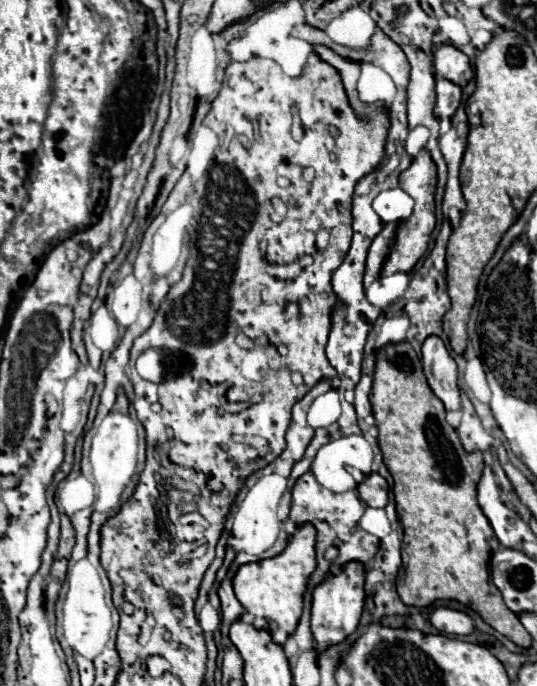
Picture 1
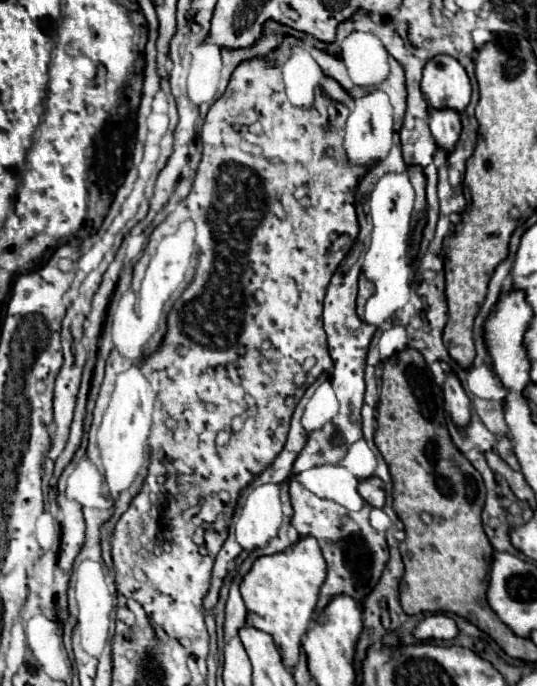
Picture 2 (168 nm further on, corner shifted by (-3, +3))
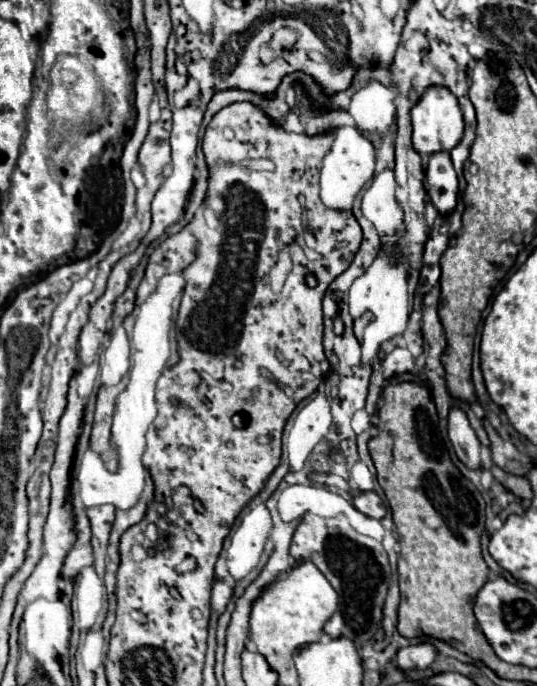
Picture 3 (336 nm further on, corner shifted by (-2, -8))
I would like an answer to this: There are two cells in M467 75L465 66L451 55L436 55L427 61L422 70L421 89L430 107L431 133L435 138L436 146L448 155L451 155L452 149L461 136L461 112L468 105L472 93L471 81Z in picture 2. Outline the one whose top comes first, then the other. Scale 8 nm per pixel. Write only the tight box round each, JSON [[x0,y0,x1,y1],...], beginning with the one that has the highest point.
[[421,55,472,112],[429,107,461,155]]

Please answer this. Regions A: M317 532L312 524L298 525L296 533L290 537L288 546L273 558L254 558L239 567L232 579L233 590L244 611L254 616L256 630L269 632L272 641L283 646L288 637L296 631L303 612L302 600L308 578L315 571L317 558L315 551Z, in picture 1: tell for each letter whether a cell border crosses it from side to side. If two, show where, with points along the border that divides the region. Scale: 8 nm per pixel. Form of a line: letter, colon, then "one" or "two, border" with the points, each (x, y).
A: one

